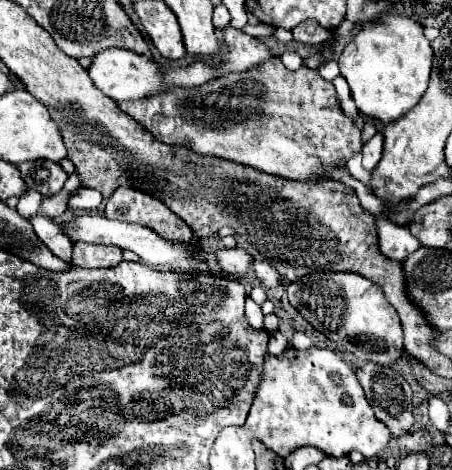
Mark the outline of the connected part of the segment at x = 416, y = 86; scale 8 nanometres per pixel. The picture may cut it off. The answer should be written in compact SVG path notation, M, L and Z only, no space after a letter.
M385 14L385 20L363 24L343 48L339 70L349 82L359 112L375 116L385 124L411 110L425 94L433 68L433 48L423 34L423 26L403 14Z

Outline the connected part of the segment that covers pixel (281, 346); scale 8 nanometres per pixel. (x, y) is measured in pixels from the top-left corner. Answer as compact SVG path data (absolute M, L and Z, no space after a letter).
M281 332L271 334L271 340L269 340L269 354L271 354L271 356L279 356L285 348L287 348L287 338L285 338L285 334L281 334Z

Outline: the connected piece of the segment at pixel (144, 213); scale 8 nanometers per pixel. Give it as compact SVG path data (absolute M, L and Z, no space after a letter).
M127 186L117 188L113 196L107 200L105 216L125 222L139 222L143 226L153 228L157 234L161 234L167 240L177 240L177 242L193 240L191 228L179 216L175 216L157 198L135 188Z

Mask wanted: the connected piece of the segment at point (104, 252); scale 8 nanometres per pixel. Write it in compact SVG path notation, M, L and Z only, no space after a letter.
M75 244L71 264L79 268L105 268L117 266L121 262L121 250L115 246L97 246L97 244Z

